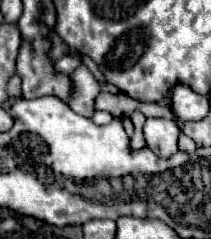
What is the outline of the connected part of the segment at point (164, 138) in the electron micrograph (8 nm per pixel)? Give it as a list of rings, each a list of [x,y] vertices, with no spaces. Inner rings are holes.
[[[147,118],[145,126],[145,142],[159,156],[171,156],[177,150],[179,126],[169,118]]]

